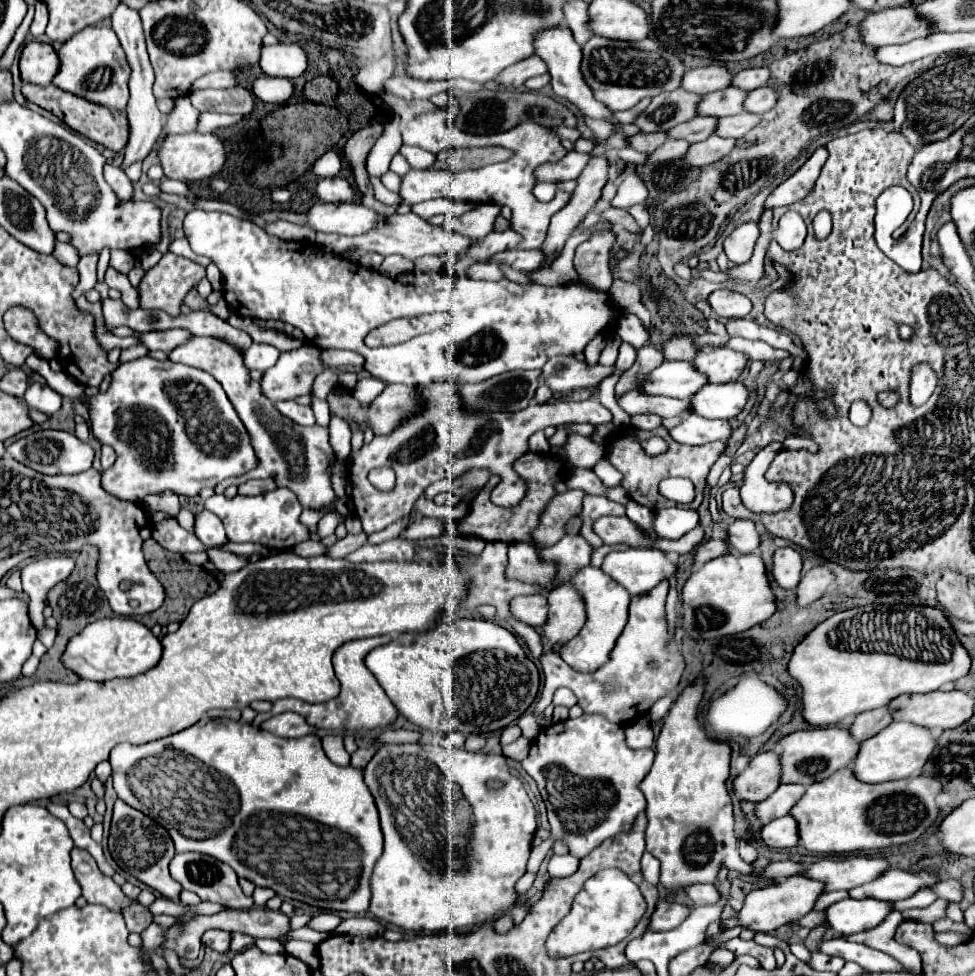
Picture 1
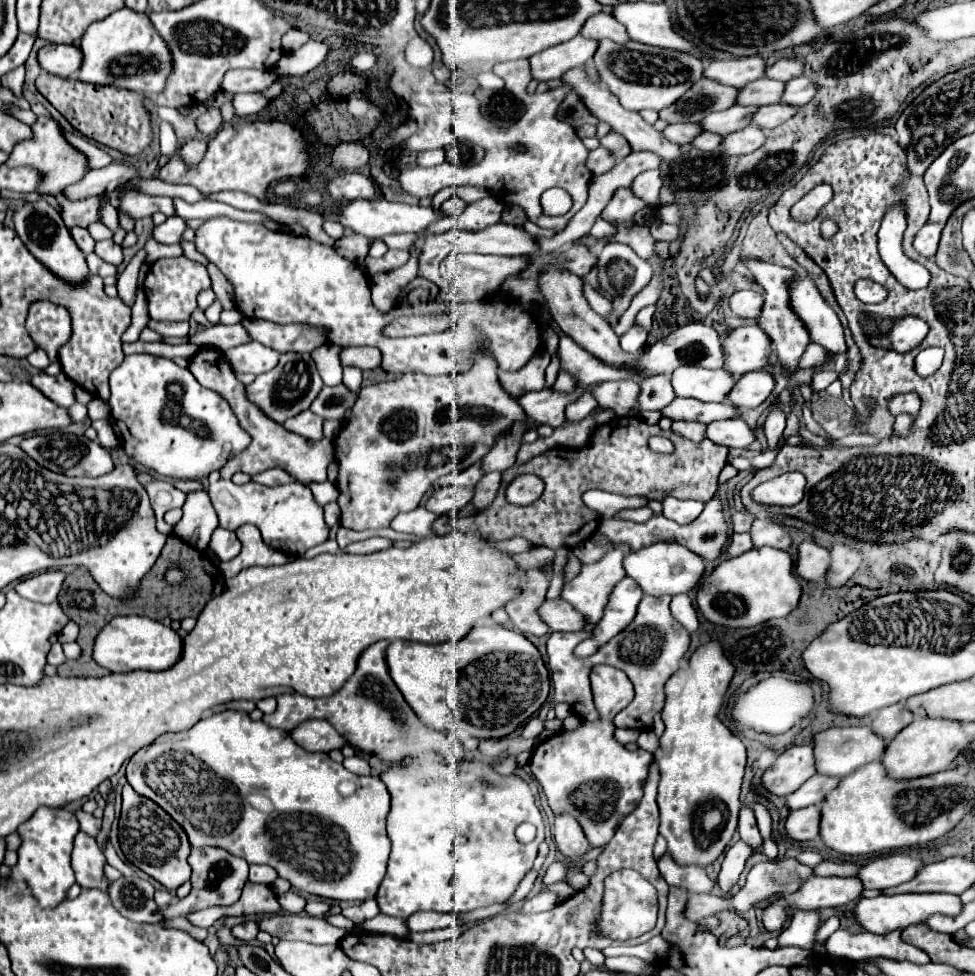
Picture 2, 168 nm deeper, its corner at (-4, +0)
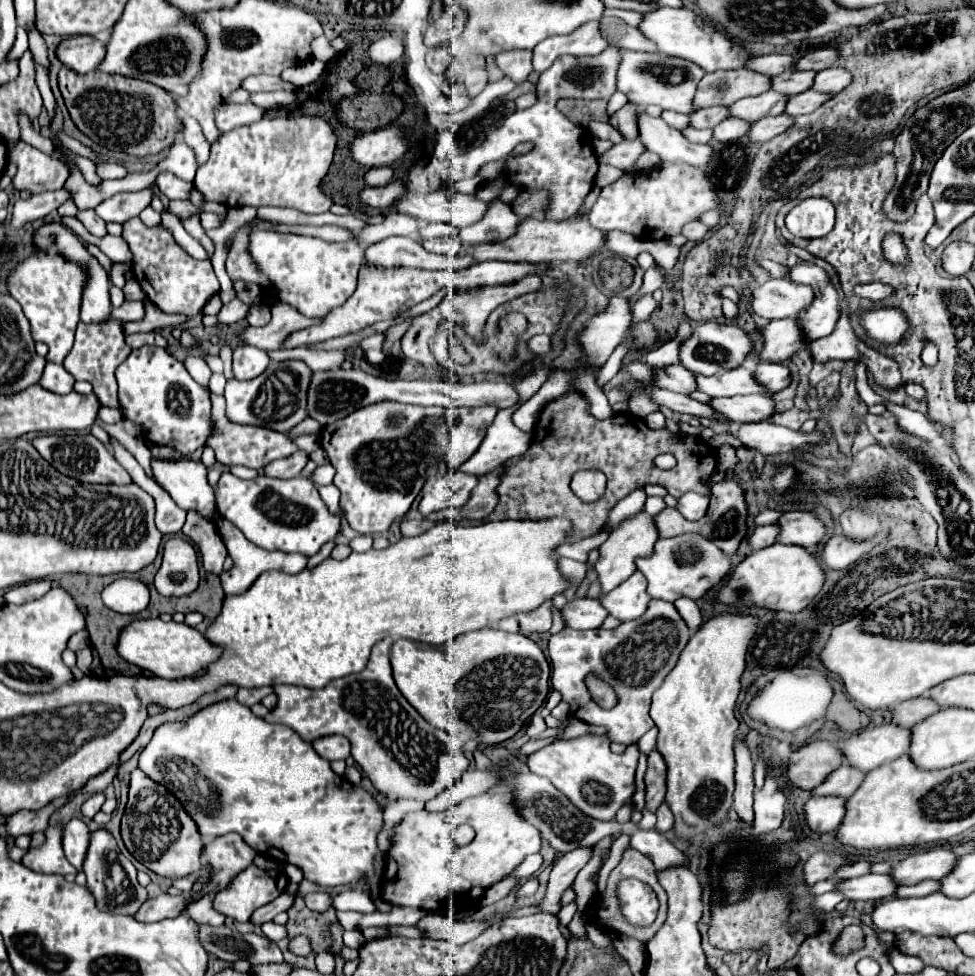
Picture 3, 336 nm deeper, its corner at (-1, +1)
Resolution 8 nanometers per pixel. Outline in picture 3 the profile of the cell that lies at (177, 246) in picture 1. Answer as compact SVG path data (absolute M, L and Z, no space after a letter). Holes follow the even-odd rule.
M146 207L142 213L140 213L140 219L146 227L156 227L160 225L160 213L156 213L152 207Z

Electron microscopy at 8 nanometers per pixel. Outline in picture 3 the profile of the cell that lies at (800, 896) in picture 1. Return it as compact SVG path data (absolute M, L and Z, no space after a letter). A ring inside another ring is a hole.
M868 873L868 875L838 883L836 891L842 891L844 899L850 899L850 901L882 901L894 895L896 883L888 875Z

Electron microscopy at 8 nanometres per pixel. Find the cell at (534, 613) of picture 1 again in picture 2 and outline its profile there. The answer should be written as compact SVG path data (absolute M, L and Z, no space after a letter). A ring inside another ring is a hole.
M545 600L543 606L539 608L539 616L547 620L551 630L561 630L561 632L575 632L583 630L587 620L581 612L577 612L567 600Z

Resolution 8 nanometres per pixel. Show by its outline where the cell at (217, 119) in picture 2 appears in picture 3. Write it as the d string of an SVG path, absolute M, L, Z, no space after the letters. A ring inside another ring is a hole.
M222 103L222 105L214 107L214 119L216 119L218 131L230 131L232 127L242 127L242 125L254 123L254 121L262 119L264 115L266 115L266 109L260 109L252 103L244 103L244 105Z

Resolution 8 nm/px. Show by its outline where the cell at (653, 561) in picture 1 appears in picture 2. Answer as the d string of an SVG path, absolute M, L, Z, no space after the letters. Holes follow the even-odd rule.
M657 542L647 548L641 548L633 554L629 554L623 560L623 566L625 566L627 576L637 580L639 586L643 588L643 592L649 596L687 594L699 584L699 580L705 572L705 560L701 556L697 556L695 552L691 552L689 548L683 548L681 544L675 544L675 542Z

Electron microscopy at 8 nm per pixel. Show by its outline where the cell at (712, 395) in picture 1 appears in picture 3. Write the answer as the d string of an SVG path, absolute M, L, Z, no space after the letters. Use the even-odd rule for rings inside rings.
M758 363L756 371L754 371L754 379L766 391L776 393L790 383L790 371L782 363Z

